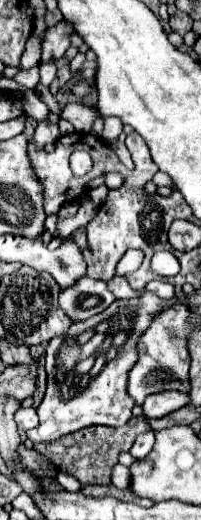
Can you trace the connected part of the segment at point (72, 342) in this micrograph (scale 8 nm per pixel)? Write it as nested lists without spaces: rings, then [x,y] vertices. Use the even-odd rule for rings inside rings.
[[[144,292],[136,298],[114,300],[102,314],[88,318],[84,322],[74,322],[66,334],[56,336],[48,342],[46,348],[46,374],[48,374],[48,390],[38,406],[40,424],[28,430],[28,438],[36,442],[52,442],[70,432],[88,428],[88,426],[124,426],[134,408],[134,400],[130,398],[126,384],[128,372],[138,362],[138,338],[150,326],[152,318],[162,310],[180,304],[174,296],[170,300],[162,300],[152,292]],[[110,348],[116,348],[116,356],[106,360]]]

